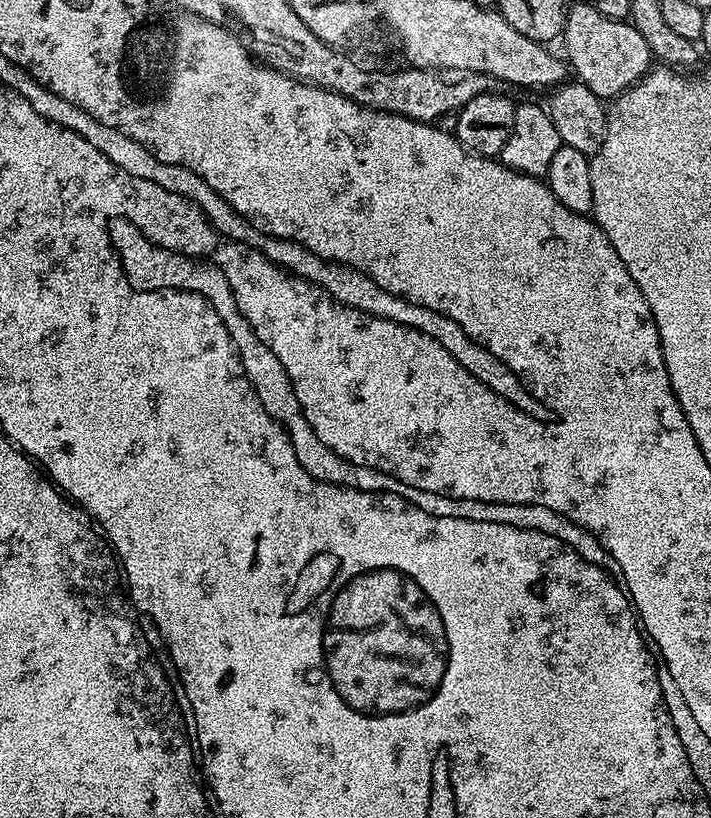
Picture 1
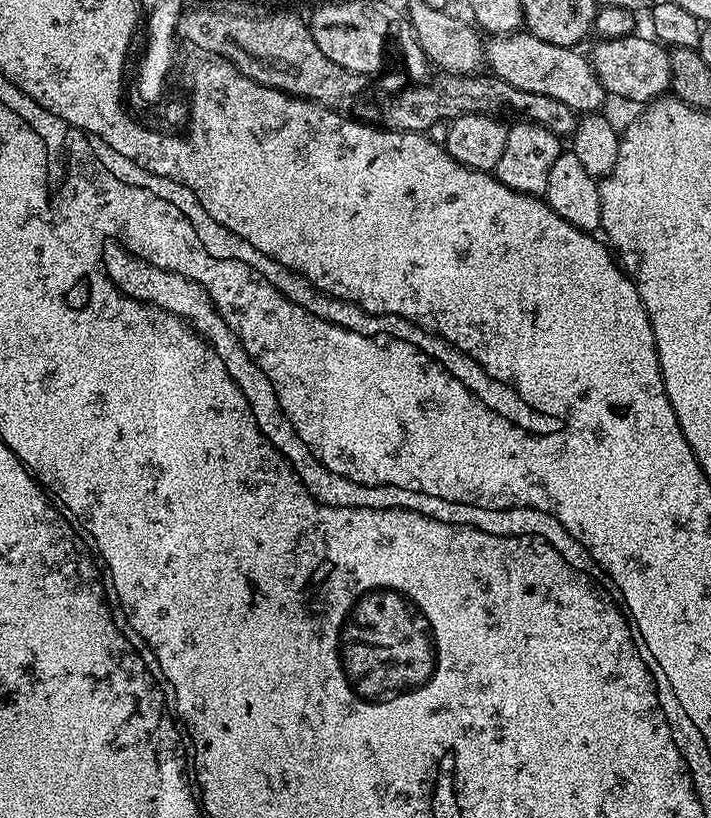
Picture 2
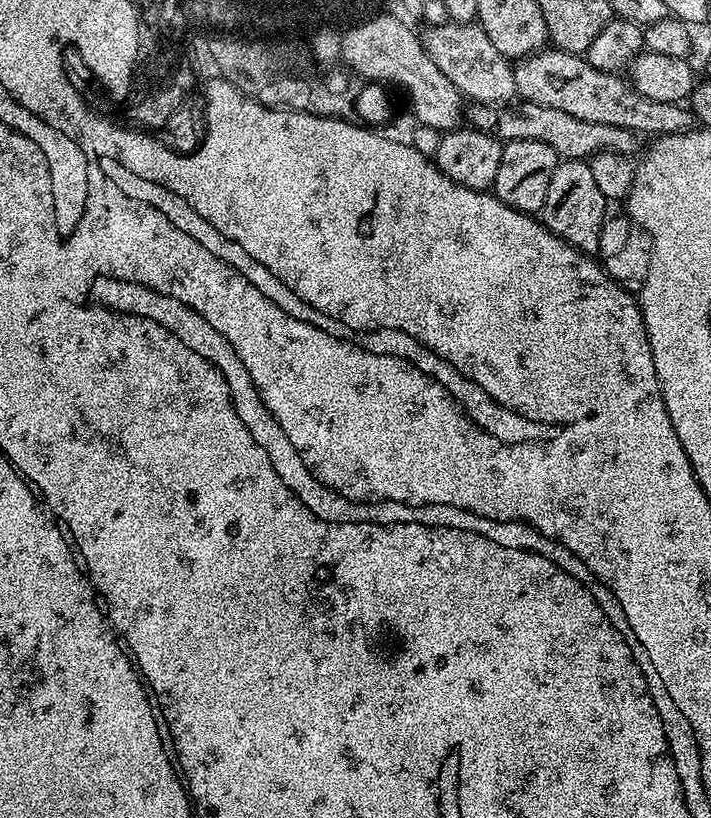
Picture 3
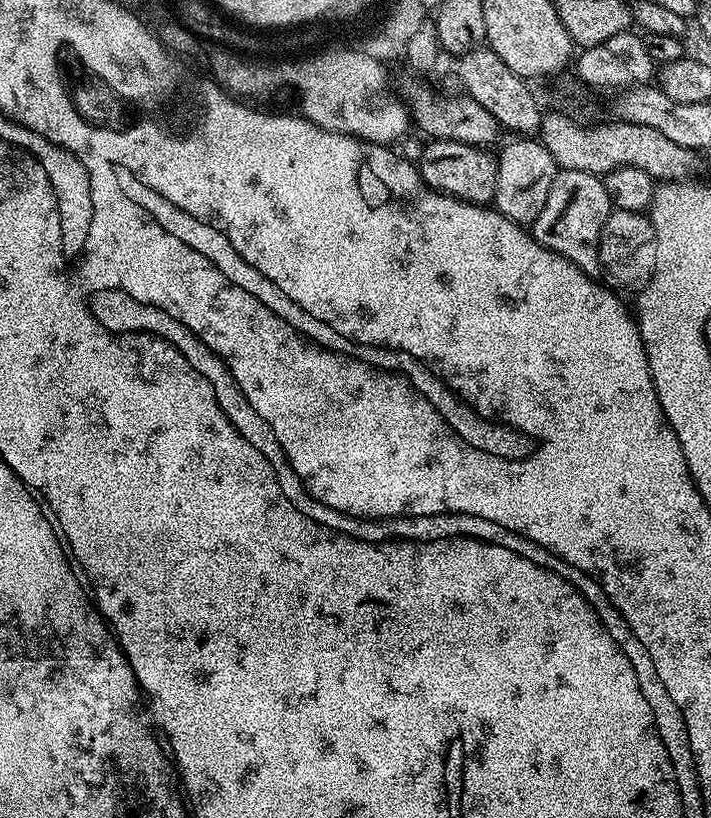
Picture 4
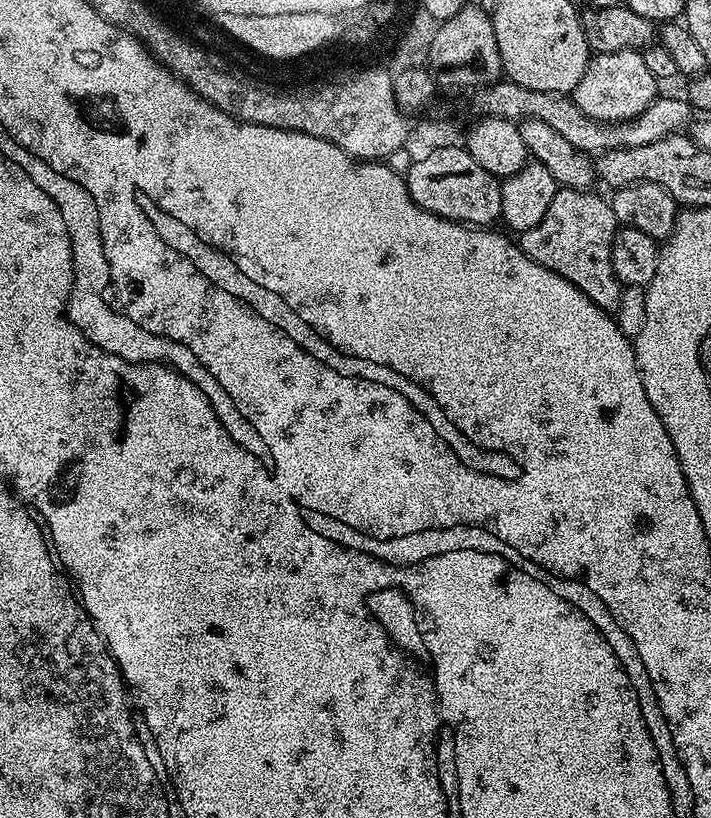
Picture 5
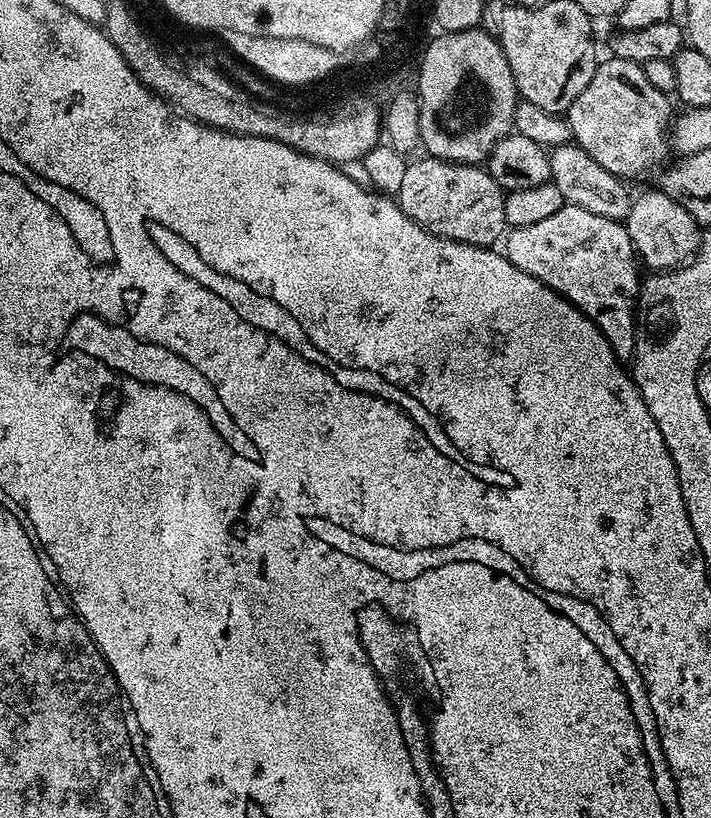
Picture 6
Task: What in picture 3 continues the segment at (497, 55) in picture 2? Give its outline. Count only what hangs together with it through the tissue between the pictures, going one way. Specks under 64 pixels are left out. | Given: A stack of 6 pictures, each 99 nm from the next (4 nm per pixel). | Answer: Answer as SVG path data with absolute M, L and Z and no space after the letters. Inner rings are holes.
M555 46L545 47L531 56L515 61L512 73L516 83L516 96L542 106L554 106L554 110L566 110L582 122L598 122L606 126L622 126L631 132L652 132L653 137L669 136L675 132L687 132L693 127L694 117L683 103L654 102L646 94L638 94L623 75L600 72L590 66L583 55L563 52Z

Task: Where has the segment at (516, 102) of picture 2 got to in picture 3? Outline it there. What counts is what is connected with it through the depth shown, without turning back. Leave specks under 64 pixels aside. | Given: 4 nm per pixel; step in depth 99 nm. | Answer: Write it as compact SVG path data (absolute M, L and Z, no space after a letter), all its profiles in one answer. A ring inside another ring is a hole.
M529 100L517 103L517 108L513 106L493 106L490 104L481 104L479 102L472 102L467 105L466 108L466 120L471 127L478 129L480 132L485 132L494 137L495 140L501 142L507 142L510 140L533 140L534 142L546 142L546 146L550 146L550 150L556 152L557 157L560 160L582 160L587 161L595 152L623 152L625 154L632 154L632 151L636 148L636 140L638 140L637 133L631 132L629 128L623 128L622 126L606 126L605 124L599 124L598 122L582 122L582 118L574 118L574 114L566 114L566 110L554 110L554 106L542 106L541 104L535 104Z

